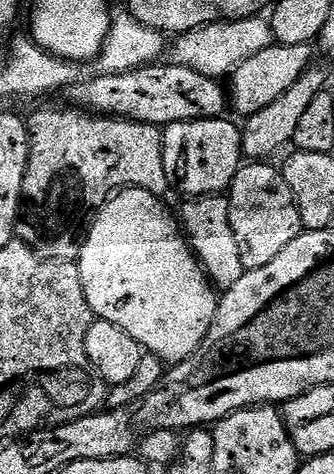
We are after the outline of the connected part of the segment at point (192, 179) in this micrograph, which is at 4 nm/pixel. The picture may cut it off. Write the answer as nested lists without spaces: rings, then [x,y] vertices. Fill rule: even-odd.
[[[234,119],[194,120],[168,124],[162,129],[163,161],[167,183],[183,198],[218,196],[230,189],[245,157],[241,138],[243,133]],[[234,122],[236,124],[234,124]]]

